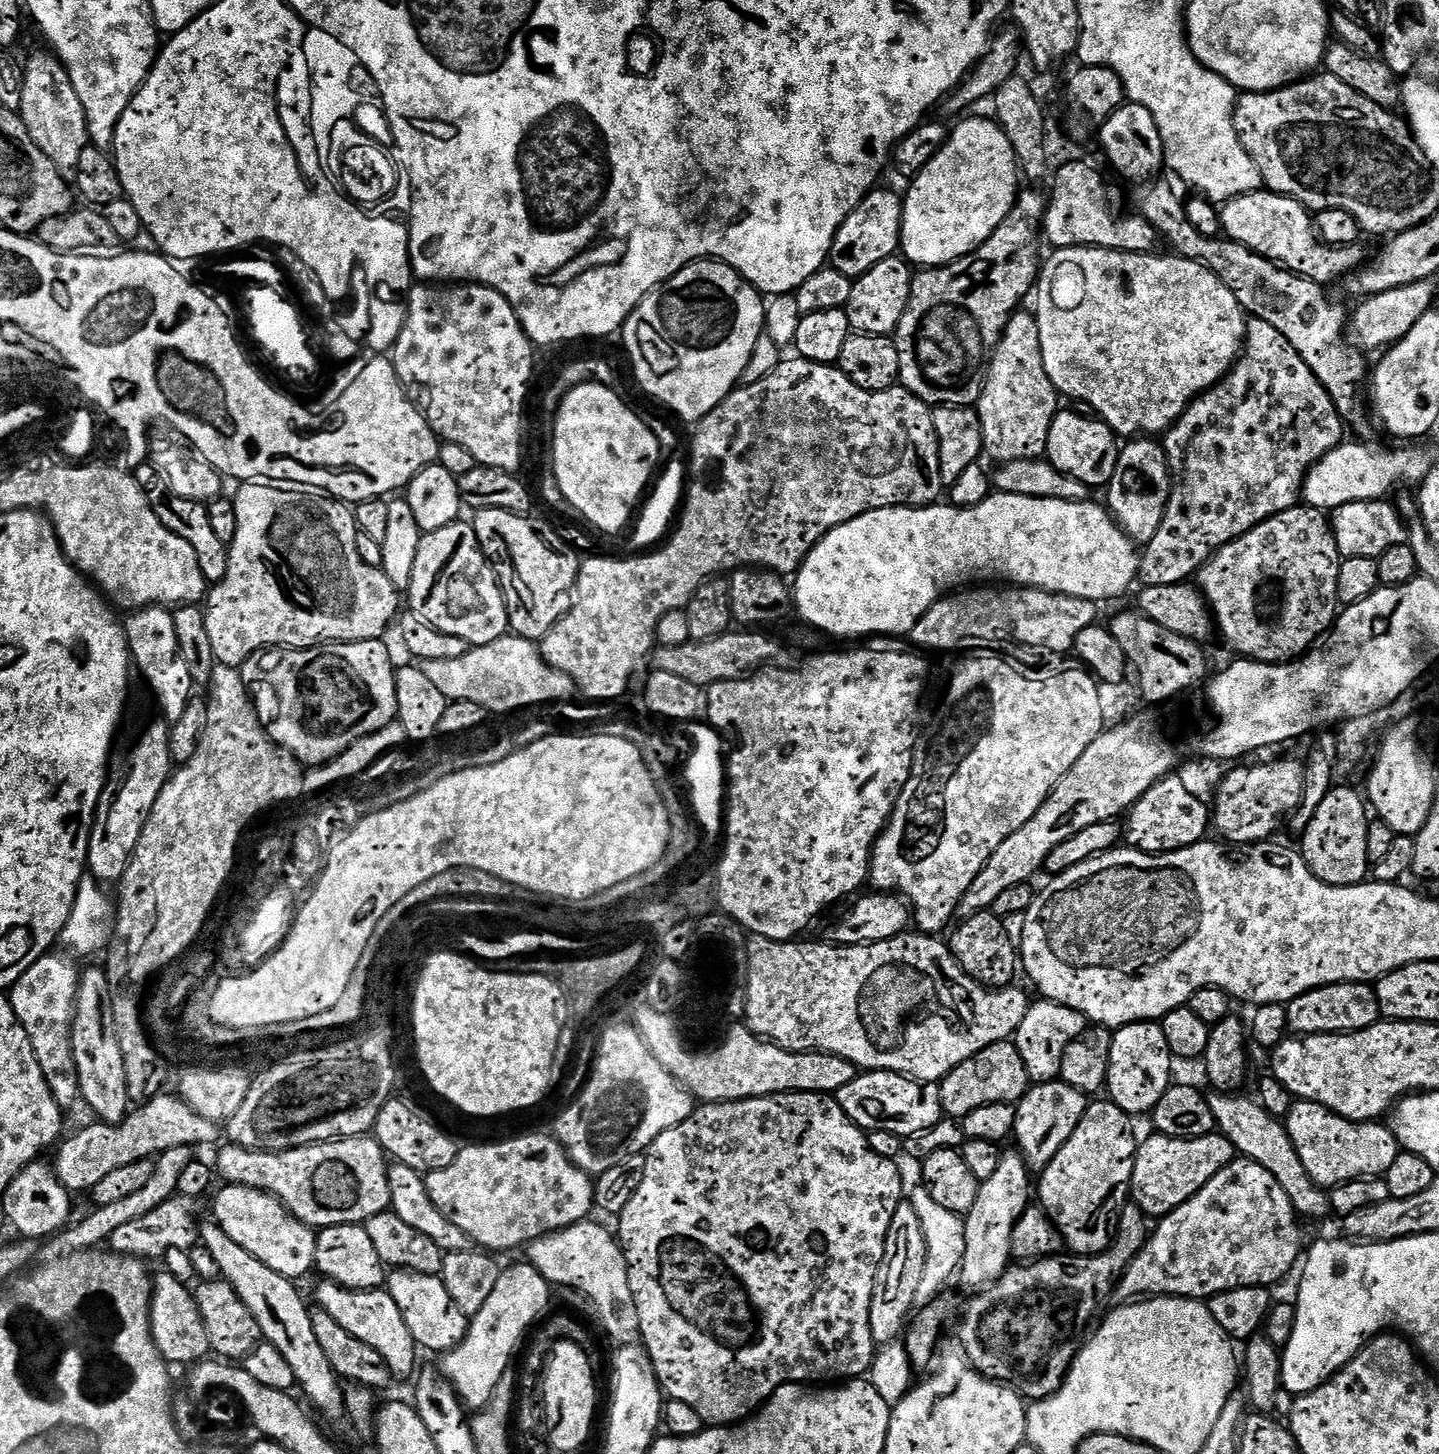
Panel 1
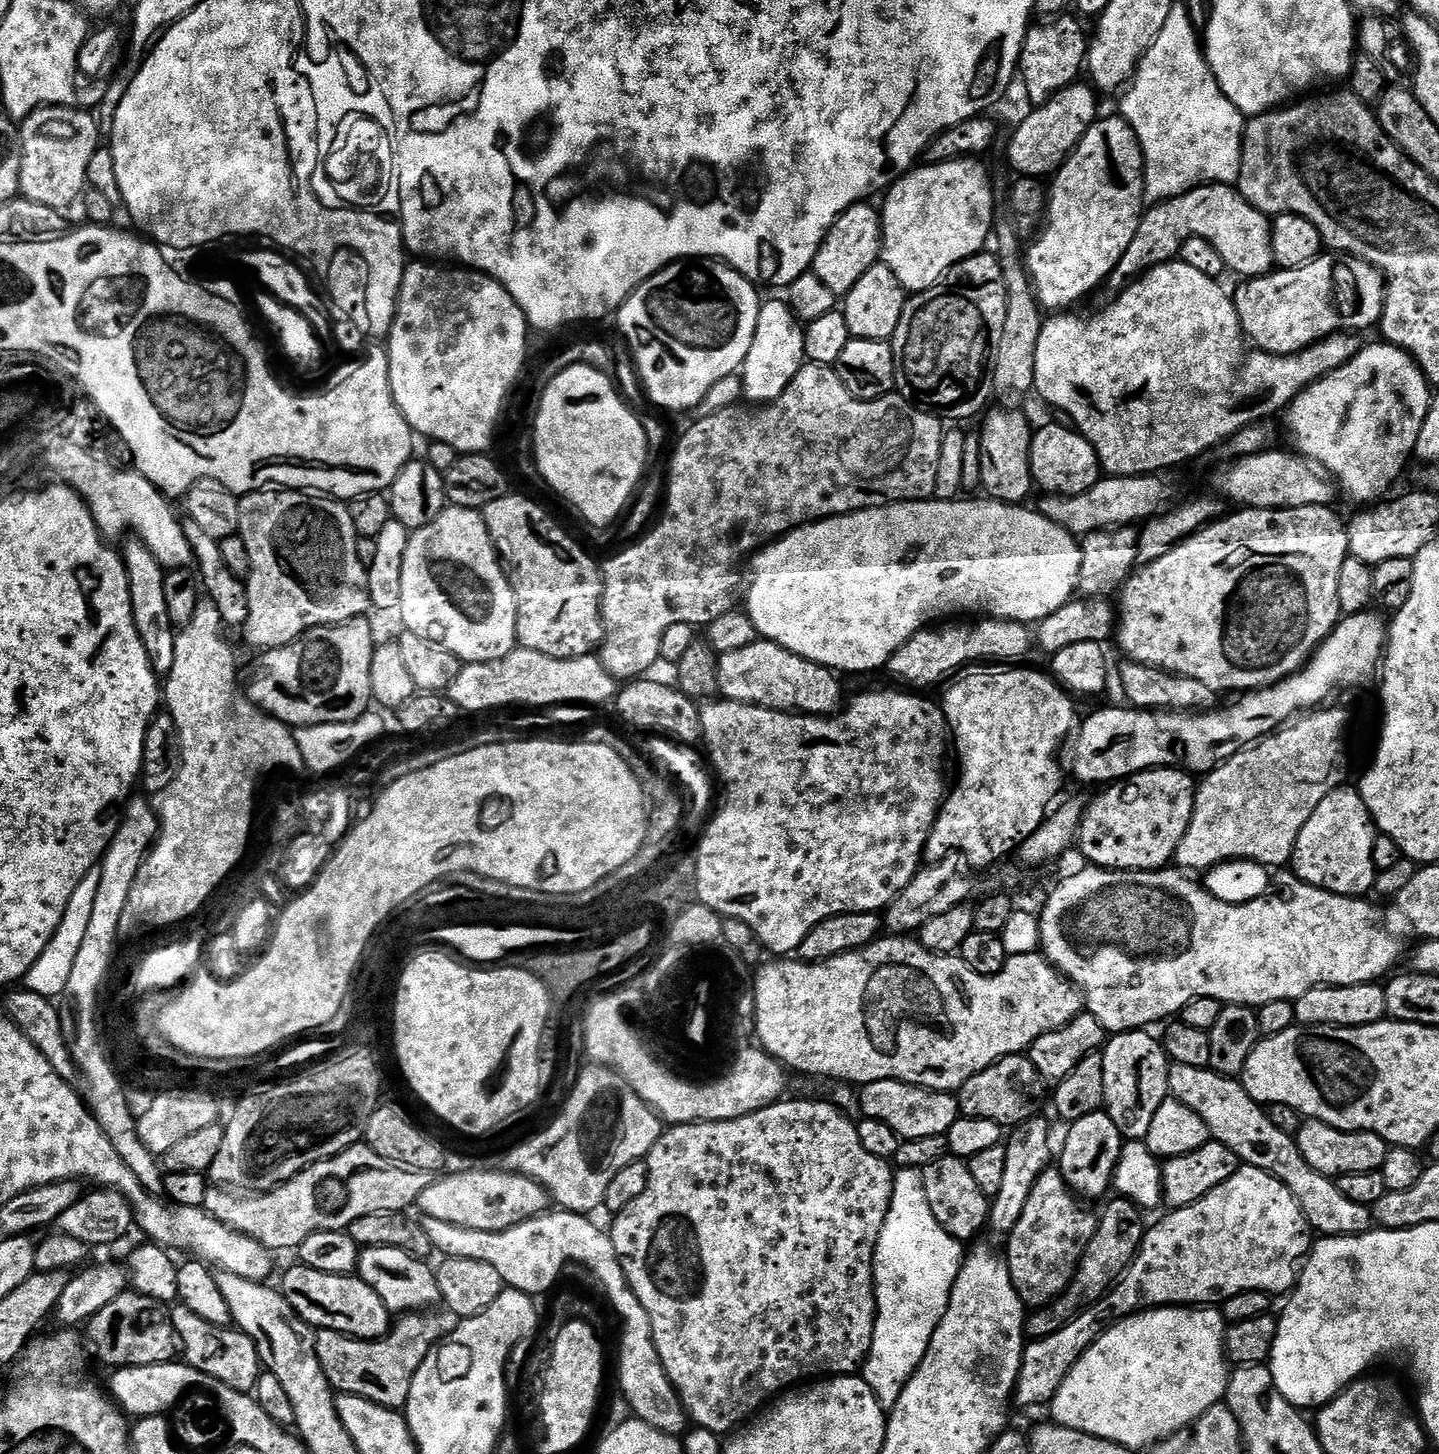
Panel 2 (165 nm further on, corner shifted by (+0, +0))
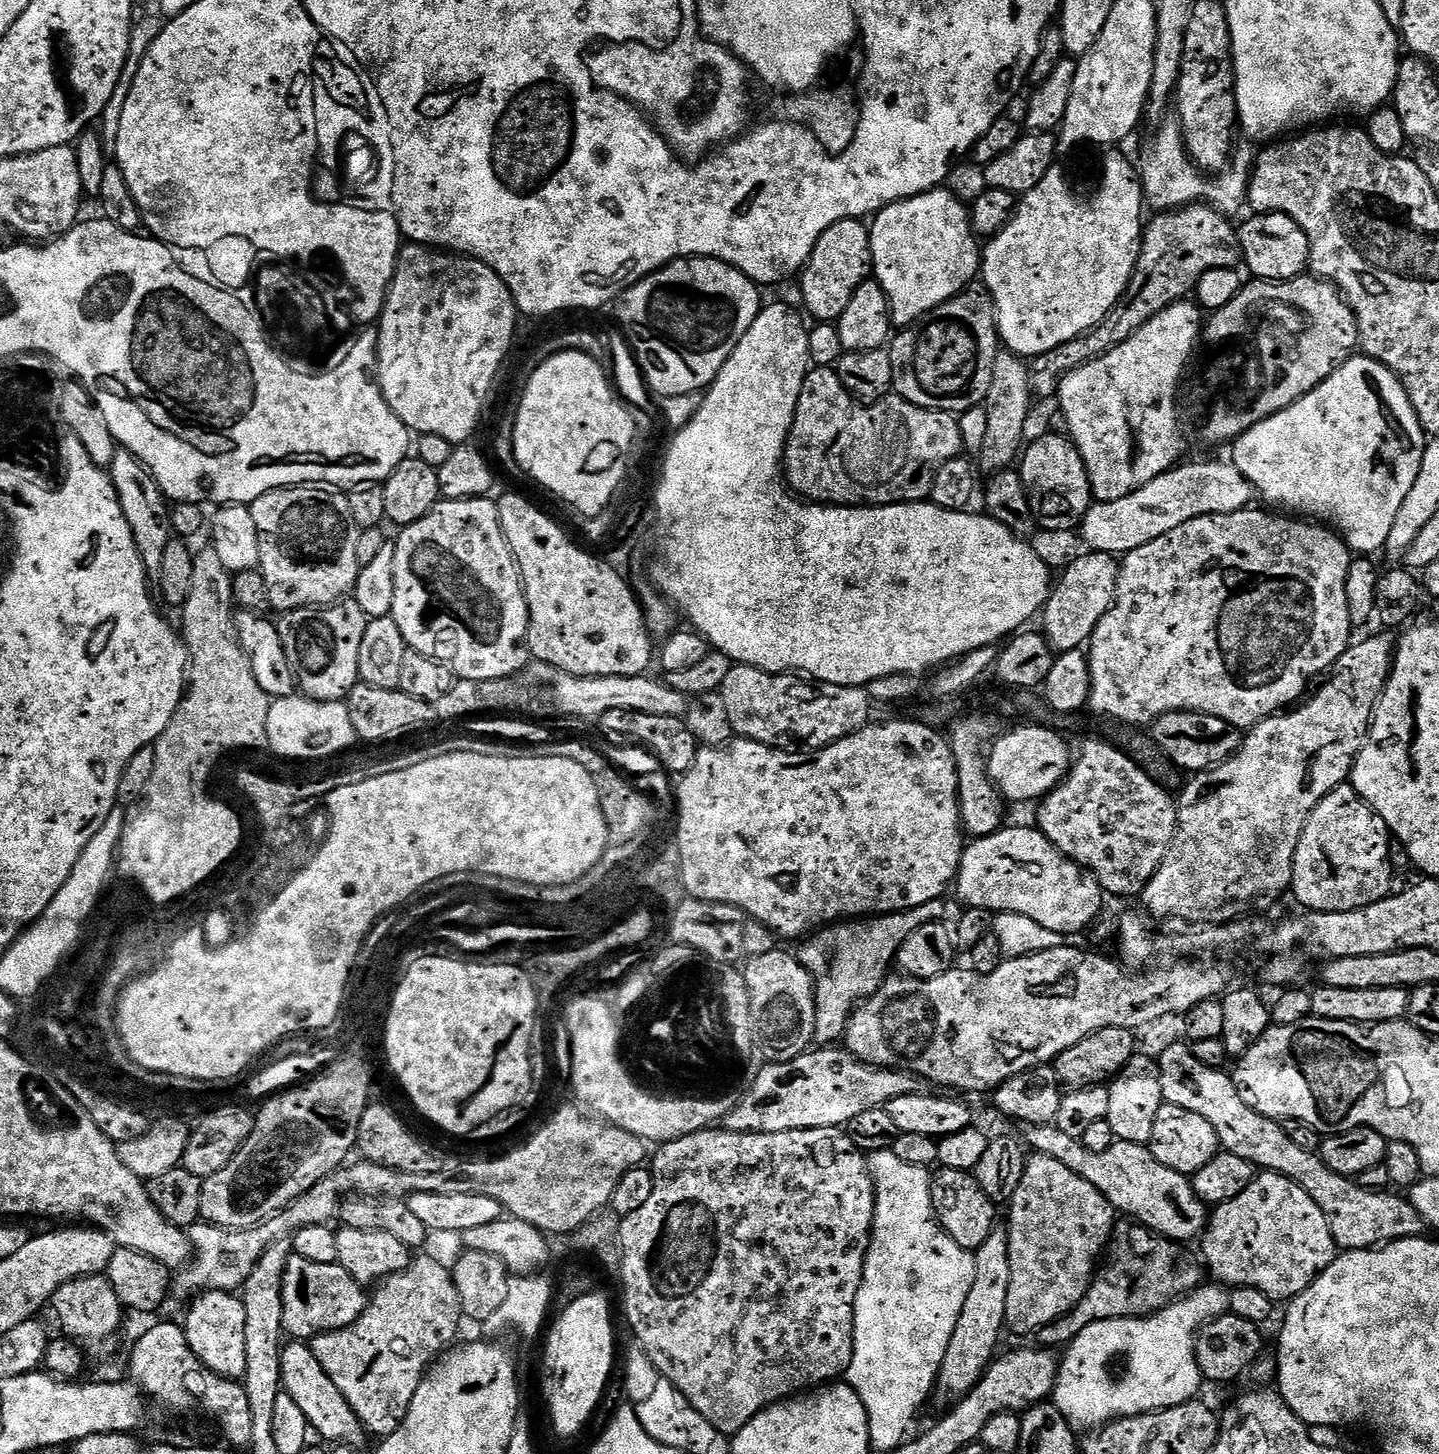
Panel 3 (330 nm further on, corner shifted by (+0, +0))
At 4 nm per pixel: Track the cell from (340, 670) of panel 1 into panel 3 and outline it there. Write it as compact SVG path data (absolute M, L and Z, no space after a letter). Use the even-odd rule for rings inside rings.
M345 598L319 608L295 608L283 613L279 619L276 624L277 632L281 636L282 646L285 648L286 658L289 659L289 666L293 670L299 691L309 700L343 701L360 680L358 650L362 650L362 634L366 634L369 621L362 606L358 606L354 598Z

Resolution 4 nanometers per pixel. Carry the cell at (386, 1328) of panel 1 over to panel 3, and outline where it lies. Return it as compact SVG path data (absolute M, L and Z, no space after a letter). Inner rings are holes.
M293 1254L282 1278L282 1318L283 1331L300 1342L311 1341L322 1332L336 1332L339 1328L349 1328L364 1313L365 1289L341 1264L310 1262Z

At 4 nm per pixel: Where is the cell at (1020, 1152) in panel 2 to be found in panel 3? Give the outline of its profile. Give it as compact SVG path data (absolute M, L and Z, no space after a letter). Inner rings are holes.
M997 1226L992 1229L990 1238L982 1246L974 1249L974 1282L970 1286L970 1295L962 1305L962 1314L958 1317L958 1326L950 1334L950 1346L946 1346L946 1358L942 1358L940 1372L936 1375L935 1391L947 1402L963 1398L975 1386L997 1355L1000 1335L1005 1335L1006 1294L1010 1294L1010 1246L1008 1229Z

